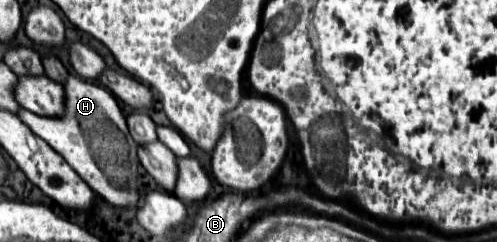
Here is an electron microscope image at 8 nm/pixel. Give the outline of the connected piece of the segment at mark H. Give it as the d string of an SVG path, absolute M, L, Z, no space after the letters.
M68 74L64 82L64 94L62 116L38 116L20 108L18 114L22 122L28 124L36 136L46 140L94 192L114 206L136 208L140 204L136 142L126 128L126 118L114 94L104 86L98 86L96 82L76 74Z

